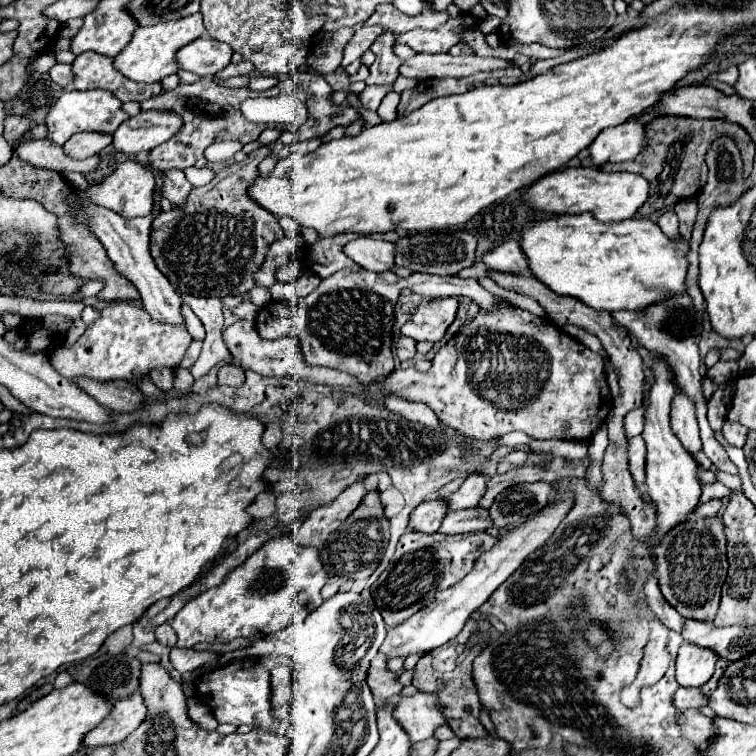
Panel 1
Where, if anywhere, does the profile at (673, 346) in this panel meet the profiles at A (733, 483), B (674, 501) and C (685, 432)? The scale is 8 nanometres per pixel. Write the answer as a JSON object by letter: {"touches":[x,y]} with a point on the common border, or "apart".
{"A":{"touches":[728,473]},"B":{"touches":[671,368]},"C":{"touches":[695,417]}}

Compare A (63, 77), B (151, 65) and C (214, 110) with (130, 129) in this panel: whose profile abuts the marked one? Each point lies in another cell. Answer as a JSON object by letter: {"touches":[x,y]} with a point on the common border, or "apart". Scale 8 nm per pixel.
{"A":"apart","B":"apart","C":{"touches":[166,110]}}

